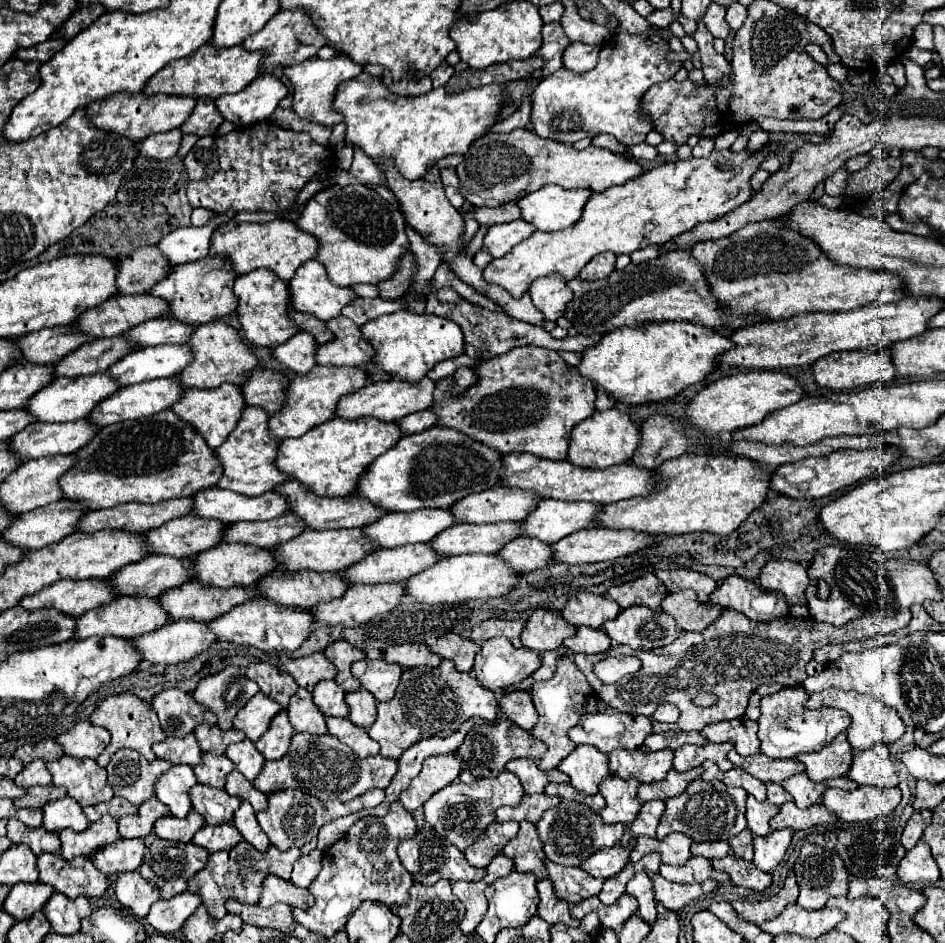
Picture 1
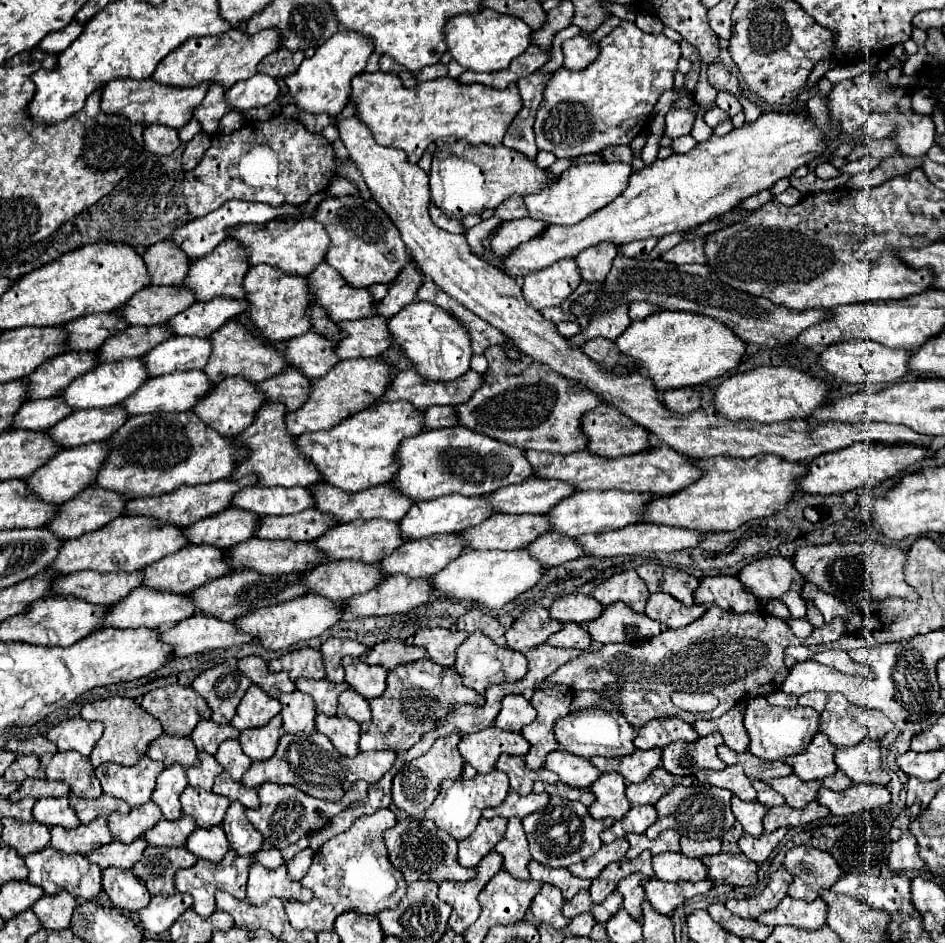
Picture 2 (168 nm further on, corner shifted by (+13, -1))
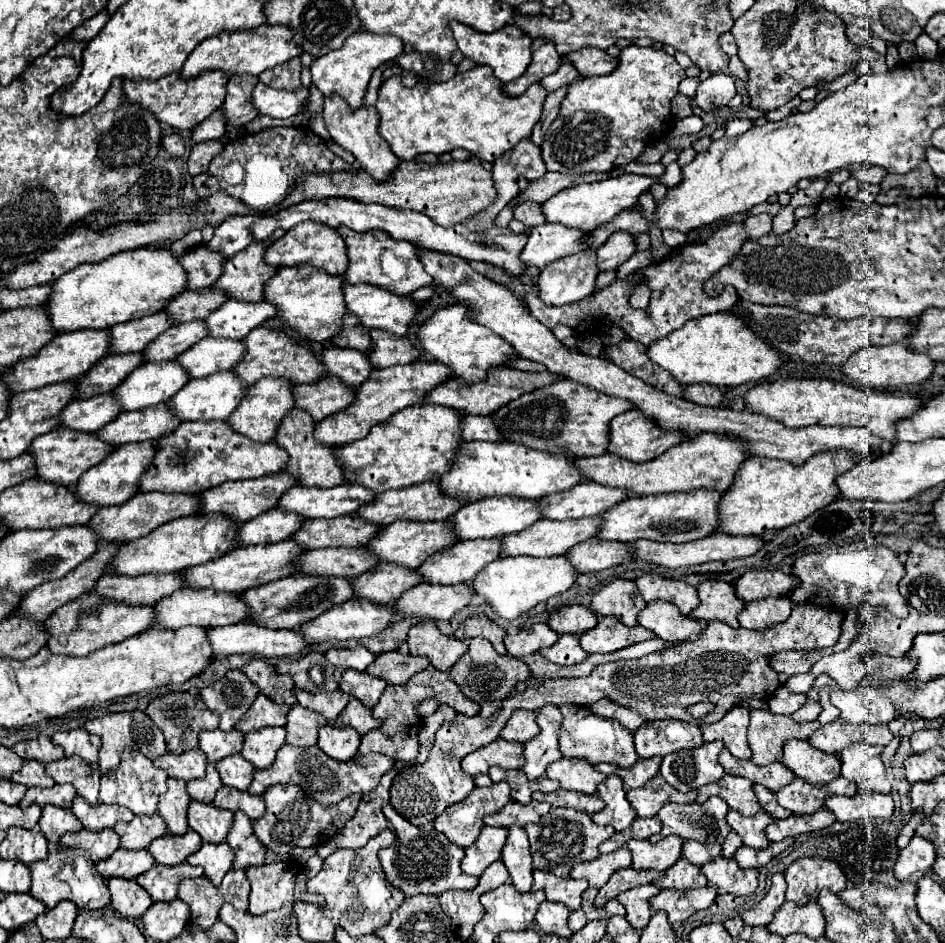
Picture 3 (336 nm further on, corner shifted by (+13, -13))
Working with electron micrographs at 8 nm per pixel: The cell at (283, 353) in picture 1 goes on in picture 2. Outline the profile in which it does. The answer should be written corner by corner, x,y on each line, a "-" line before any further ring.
312,330
304,336
292,338
286,356
290,364
308,378
324,376
324,372
332,370
340,360
336,356
336,344

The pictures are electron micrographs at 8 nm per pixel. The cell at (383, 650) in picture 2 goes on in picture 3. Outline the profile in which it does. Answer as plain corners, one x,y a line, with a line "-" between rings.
382,652
376,656
376,660
366,668
368,674
384,678
390,684
406,684
410,676
416,672
422,672
428,668
428,660
412,654
402,654
402,652

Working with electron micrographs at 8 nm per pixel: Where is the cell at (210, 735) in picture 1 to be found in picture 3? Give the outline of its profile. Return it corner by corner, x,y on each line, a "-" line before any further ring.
206,730
200,732
200,744
198,748
206,754
208,762
218,762
230,754
238,754
244,744
244,734
232,730
232,732
222,732
222,730

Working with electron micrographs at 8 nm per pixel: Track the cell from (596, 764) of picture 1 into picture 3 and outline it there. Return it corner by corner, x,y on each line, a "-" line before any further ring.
556,760
546,768
546,776
550,780
560,782
560,786
564,790
572,790
572,792
582,792
582,794
596,794
598,784
606,778
604,774
600,774
598,770
594,770
592,764
584,764
582,760

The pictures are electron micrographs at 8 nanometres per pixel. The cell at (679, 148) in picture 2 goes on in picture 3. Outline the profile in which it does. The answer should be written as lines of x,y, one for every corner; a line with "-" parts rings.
672,162
666,166
666,174
654,178
654,176
638,176
638,174
622,174
616,178
608,178
602,182
592,182
592,184
580,184
580,186
572,186
572,188
564,188
562,192
554,194
552,198
548,198
546,202
540,204
546,222
552,224
562,224
568,228
578,228
578,230
594,230
606,222
610,222
620,210
624,208
632,208
638,204
638,196
644,190
650,190
650,186
660,180
666,188
672,188
680,182
680,166
678,162

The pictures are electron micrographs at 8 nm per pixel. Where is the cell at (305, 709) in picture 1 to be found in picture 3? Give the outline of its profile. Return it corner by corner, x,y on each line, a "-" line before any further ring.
296,704
288,712
286,742
290,746
314,746
318,740
318,728
324,724
328,722
318,712

